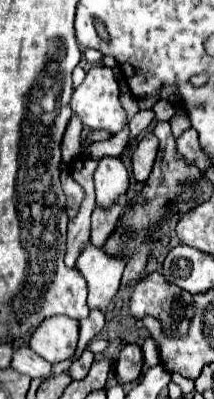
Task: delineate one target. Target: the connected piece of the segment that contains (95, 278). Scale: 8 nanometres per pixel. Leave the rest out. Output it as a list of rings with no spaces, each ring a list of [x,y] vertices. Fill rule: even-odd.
[[[91,242],[85,246],[81,256],[77,258],[77,270],[85,276],[89,284],[89,308],[99,308],[103,314],[107,312],[109,302],[115,298],[123,274],[121,260],[113,260],[101,252],[101,248]]]

